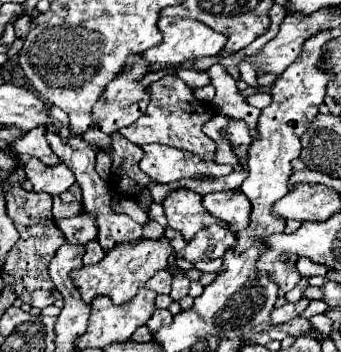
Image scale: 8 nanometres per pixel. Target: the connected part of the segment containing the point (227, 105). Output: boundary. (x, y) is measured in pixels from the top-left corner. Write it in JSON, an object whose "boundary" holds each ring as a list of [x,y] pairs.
{"boundary":[[[213,65],[209,67],[209,75],[211,75],[211,85],[215,87],[215,99],[213,99],[213,107],[217,109],[217,113],[223,113],[231,119],[245,119],[247,127],[251,129],[251,137],[253,141],[259,139],[259,131],[257,131],[257,117],[259,117],[259,109],[247,105],[245,97],[241,97],[235,79],[227,73],[227,69],[223,65]]]}

